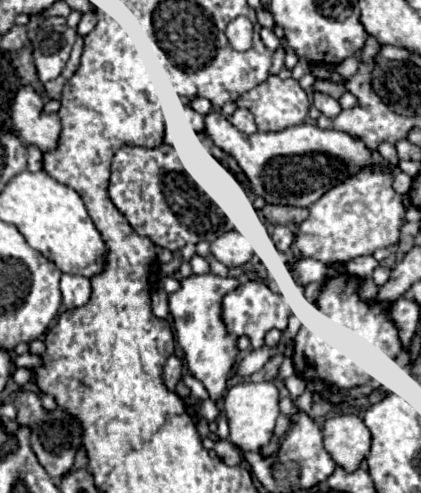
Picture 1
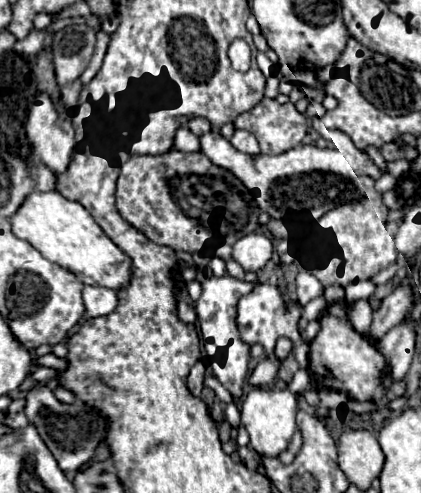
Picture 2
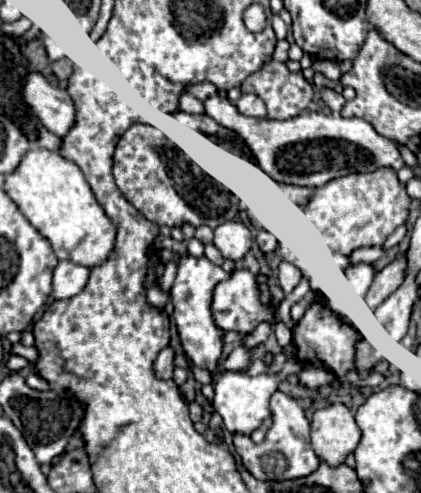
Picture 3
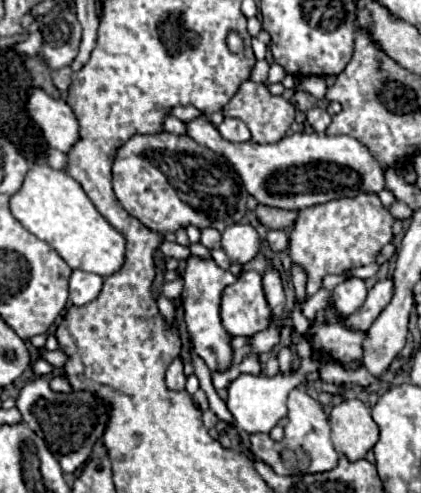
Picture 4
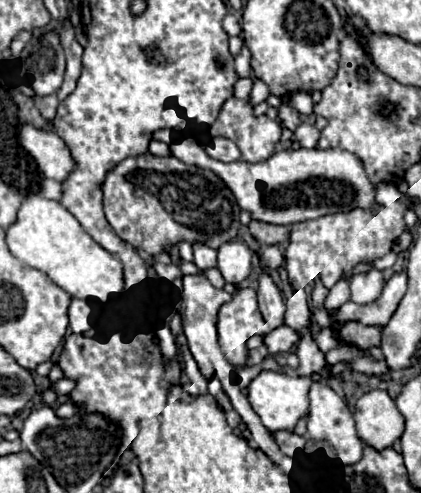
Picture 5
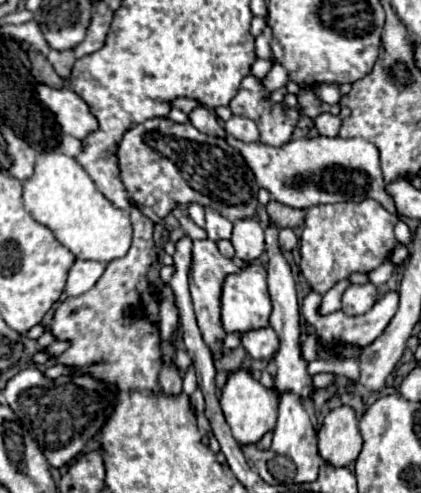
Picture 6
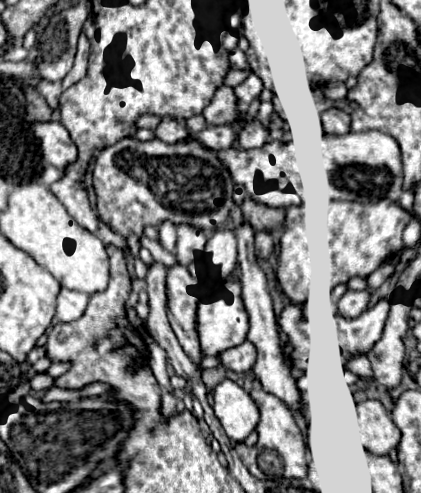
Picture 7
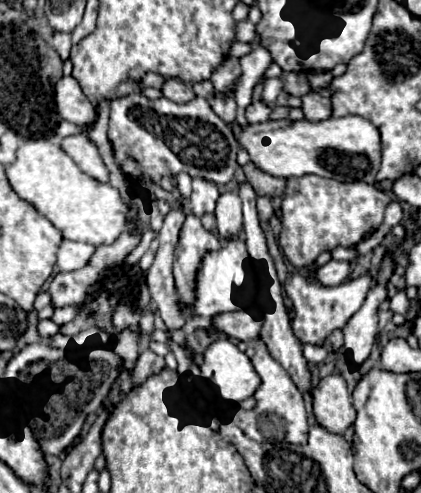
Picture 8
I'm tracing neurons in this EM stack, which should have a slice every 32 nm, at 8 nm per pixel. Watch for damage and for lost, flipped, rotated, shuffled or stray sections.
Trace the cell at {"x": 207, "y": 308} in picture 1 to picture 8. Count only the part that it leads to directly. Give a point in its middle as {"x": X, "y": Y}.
{"x": 193, "y": 242}

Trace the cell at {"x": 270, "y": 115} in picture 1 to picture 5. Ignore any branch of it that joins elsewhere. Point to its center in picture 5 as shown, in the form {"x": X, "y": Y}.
{"x": 256, "y": 138}

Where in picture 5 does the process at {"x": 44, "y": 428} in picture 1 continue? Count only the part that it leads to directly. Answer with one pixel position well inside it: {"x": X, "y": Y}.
{"x": 78, "y": 450}

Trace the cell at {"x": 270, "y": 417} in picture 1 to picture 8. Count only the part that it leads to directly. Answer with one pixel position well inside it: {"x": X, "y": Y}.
{"x": 230, "y": 372}

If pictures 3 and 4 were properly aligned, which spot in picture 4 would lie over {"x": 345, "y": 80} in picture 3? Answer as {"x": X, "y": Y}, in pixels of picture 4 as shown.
{"x": 331, "y": 94}

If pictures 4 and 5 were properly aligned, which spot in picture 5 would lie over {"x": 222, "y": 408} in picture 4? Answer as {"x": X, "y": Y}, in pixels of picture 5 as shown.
{"x": 246, "y": 407}

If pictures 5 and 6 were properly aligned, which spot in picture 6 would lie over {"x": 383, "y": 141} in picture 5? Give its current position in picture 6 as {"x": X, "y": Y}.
{"x": 403, "y": 136}

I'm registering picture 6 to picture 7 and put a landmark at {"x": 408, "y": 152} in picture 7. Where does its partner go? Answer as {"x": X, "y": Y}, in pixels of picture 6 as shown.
{"x": 387, "y": 159}

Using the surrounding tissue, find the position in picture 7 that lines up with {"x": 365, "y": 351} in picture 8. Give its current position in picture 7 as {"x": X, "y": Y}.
{"x": 396, "y": 376}

